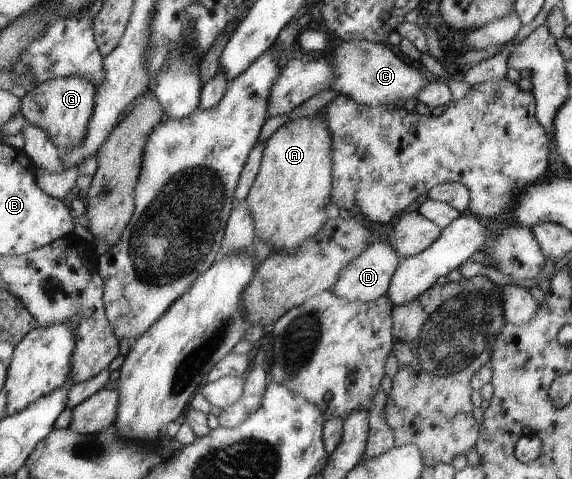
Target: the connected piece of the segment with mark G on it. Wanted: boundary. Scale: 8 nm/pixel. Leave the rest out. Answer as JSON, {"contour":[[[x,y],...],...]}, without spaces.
{"contour":[[[80,76],[53,78],[38,84],[34,90],[25,94],[21,99],[21,113],[28,125],[46,130],[50,142],[63,155],[65,150],[74,150],[74,146],[82,146],[82,142],[85,141],[86,133],[89,132],[89,121],[92,120],[93,109],[96,108],[96,94],[97,87],[86,78],[80,78]]]}

